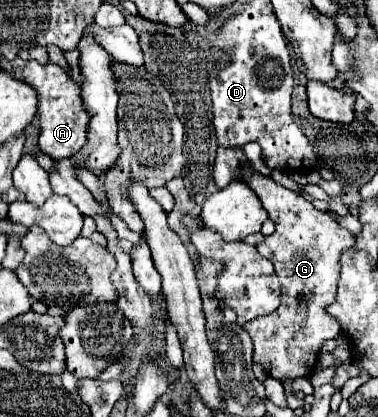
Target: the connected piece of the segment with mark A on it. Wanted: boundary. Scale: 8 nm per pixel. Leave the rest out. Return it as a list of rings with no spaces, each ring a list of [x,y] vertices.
[[[35,60],[25,64],[21,70],[21,80],[39,94],[39,150],[53,160],[71,158],[85,144],[85,128],[89,122],[89,114],[81,102],[79,84],[75,84],[61,66],[51,62],[41,66]]]

